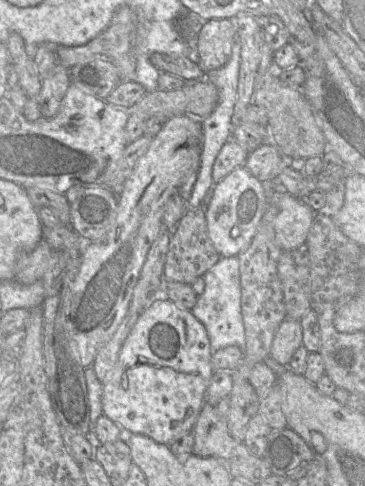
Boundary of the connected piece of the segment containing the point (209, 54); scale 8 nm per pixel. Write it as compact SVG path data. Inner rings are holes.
M233 20L204 21L196 46L196 59L200 68L207 73L226 64L236 38L237 29Z

